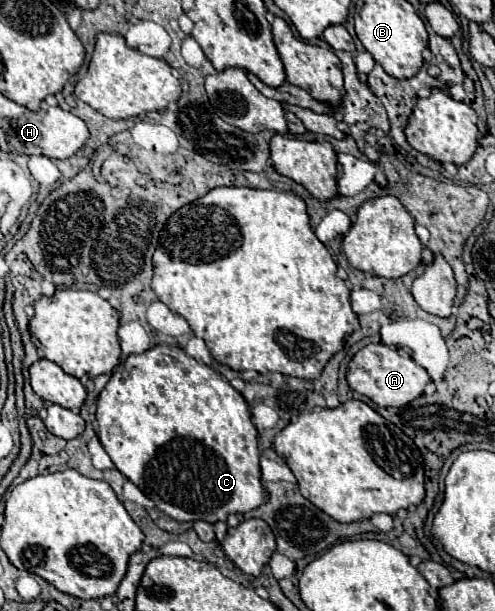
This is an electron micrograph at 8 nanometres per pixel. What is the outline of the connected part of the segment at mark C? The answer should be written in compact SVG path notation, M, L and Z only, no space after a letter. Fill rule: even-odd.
M155 345L151 349L147 349L141 355L129 355L125 359L125 363L121 365L119 371L115 371L111 375L111 379L107 381L105 389L101 391L99 399L97 399L97 437L101 441L101 445L105 447L105 451L109 453L109 457L113 459L115 467L129 479L133 481L149 499L155 501L155 505L167 513L171 519L177 521L225 521L229 513L247 513L255 507L261 505L261 499L267 501L267 491L259 481L259 449L257 449L257 429L251 423L251 411L247 401L243 399L243 395L233 389L229 385L227 379L223 379L219 373L215 373L211 367L207 367L205 363L195 361L193 357L187 357L187 353L181 347L169 347L169 345Z

